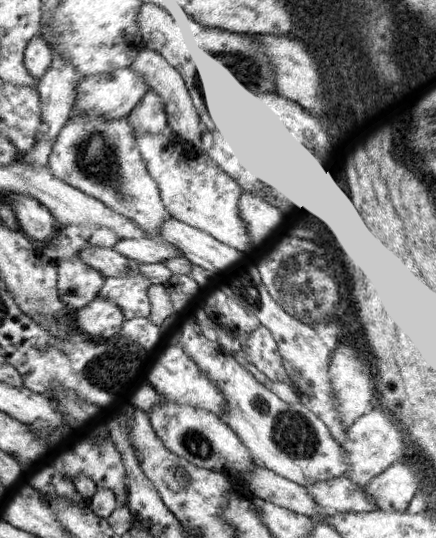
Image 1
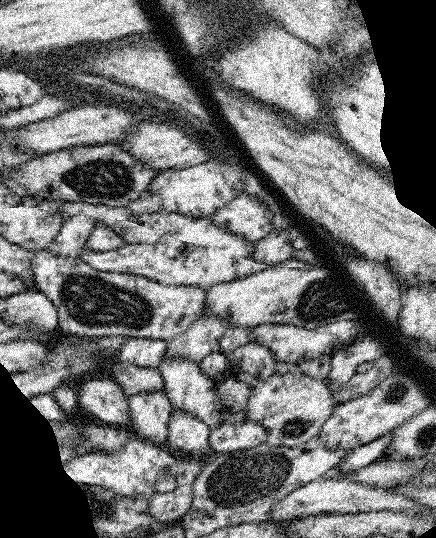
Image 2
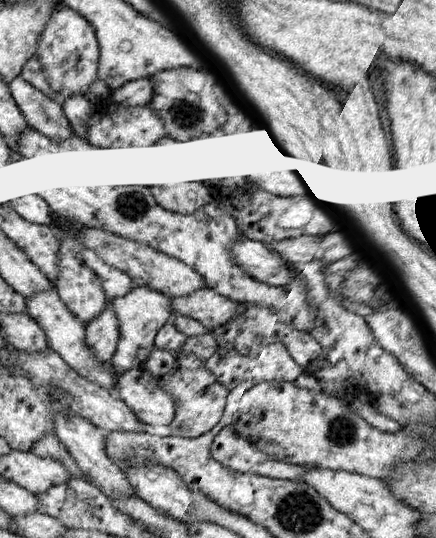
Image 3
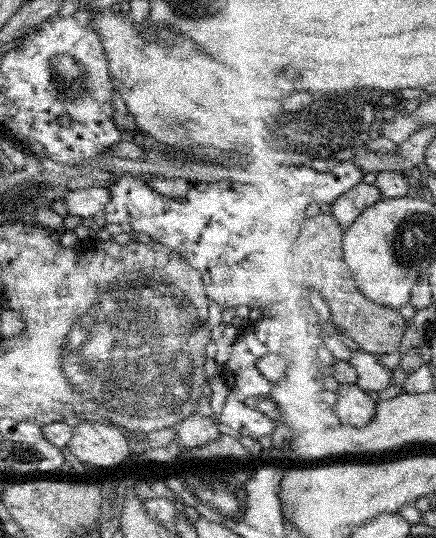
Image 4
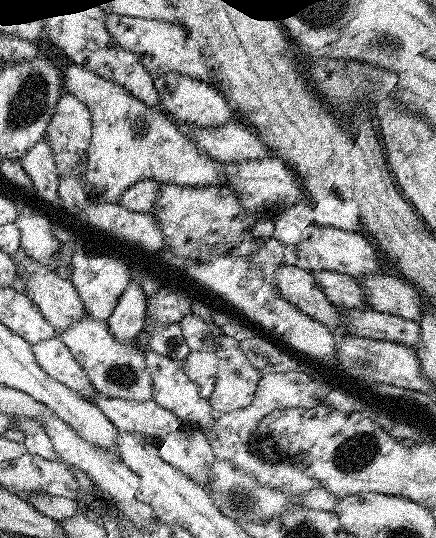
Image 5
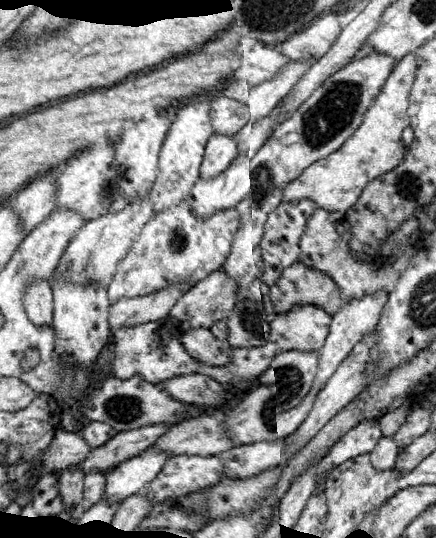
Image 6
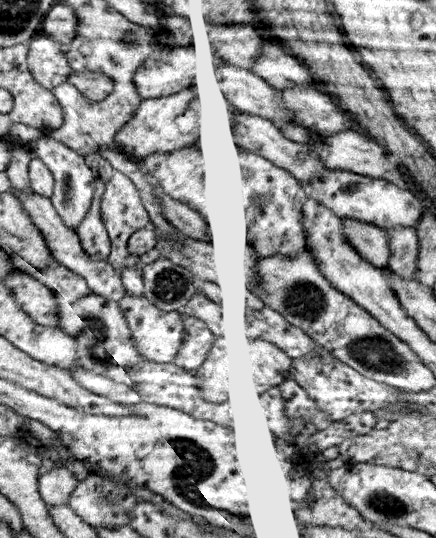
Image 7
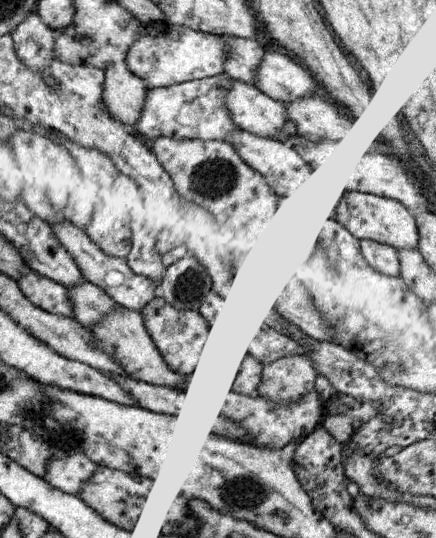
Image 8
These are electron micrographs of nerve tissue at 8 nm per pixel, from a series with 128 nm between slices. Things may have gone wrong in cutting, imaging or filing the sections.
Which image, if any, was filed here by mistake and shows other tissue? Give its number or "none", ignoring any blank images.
4

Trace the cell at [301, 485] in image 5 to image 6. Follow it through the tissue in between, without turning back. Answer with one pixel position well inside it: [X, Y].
[325, 246]

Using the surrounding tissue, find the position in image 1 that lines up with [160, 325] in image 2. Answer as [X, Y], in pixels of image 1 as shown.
[141, 221]

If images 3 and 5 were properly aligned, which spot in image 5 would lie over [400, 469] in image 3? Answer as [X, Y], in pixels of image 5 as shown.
[405, 485]

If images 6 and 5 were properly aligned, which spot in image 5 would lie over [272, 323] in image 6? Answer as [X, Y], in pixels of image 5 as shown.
[189, 355]

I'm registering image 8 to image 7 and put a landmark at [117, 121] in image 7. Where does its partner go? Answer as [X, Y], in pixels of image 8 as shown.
[113, 115]

